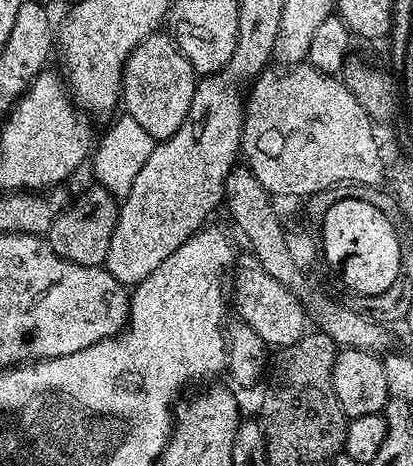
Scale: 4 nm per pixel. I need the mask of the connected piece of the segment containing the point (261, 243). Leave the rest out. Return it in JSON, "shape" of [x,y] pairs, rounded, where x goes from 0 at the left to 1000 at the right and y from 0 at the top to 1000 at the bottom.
{"shape":[[[571,356],[559,365],[554,378],[547,382],[542,427],[545,444],[550,442],[562,472],[574,479],[576,489],[588,498],[591,506],[603,513],[603,524],[617,549],[615,560],[634,573],[646,590],[661,592],[666,601],[712,627],[712,633],[722,637],[731,659],[738,661],[746,693],[760,706],[797,721],[797,725],[806,727],[811,738],[828,749],[879,751],[915,760],[935,758],[944,749],[944,745],[939,745],[947,734],[947,721],[942,717],[944,706],[935,697],[918,695],[881,674],[855,670],[847,657],[835,655],[833,650],[826,655],[801,644],[797,633],[772,624],[770,618],[763,616],[763,599],[780,586],[775,573],[738,577],[722,577],[722,573],[717,573],[712,554],[707,554],[700,530],[695,530],[695,494],[692,489],[685,489],[685,481],[663,442],[656,438],[656,433],[661,433],[659,423],[634,403],[632,395],[600,358]]]}

